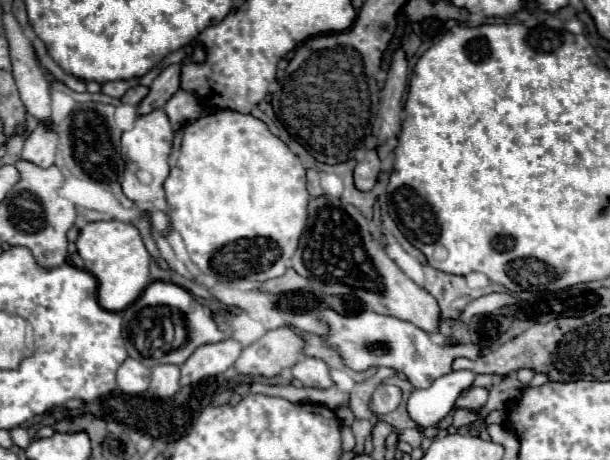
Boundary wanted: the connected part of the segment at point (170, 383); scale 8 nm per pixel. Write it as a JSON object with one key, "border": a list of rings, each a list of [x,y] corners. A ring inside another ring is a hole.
{"border":[[[159,364],[153,368],[153,374],[151,374],[151,392],[157,398],[171,398],[181,390],[179,378],[181,378],[179,366]]]}

